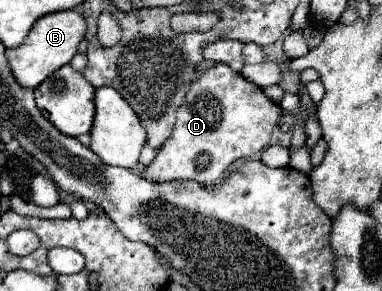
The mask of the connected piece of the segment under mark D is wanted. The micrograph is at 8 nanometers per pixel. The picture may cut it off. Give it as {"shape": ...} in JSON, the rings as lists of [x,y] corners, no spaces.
{"shape":[[[224,63],[206,69],[192,85],[184,105],[176,111],[172,135],[164,141],[154,163],[146,169],[150,181],[192,179],[214,187],[228,177],[228,167],[242,157],[250,157],[270,145],[270,135],[280,123],[282,109],[264,91],[246,81]]]}

